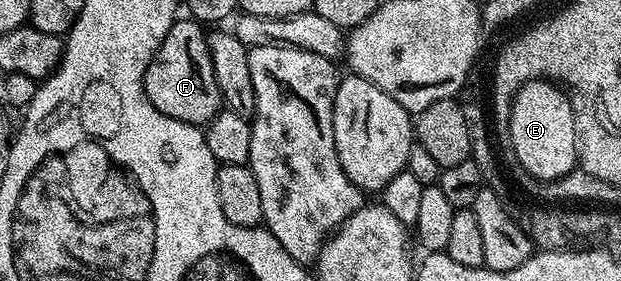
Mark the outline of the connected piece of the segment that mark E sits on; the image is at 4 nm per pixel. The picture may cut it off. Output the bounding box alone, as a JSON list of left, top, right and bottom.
[507,79,579,181]

